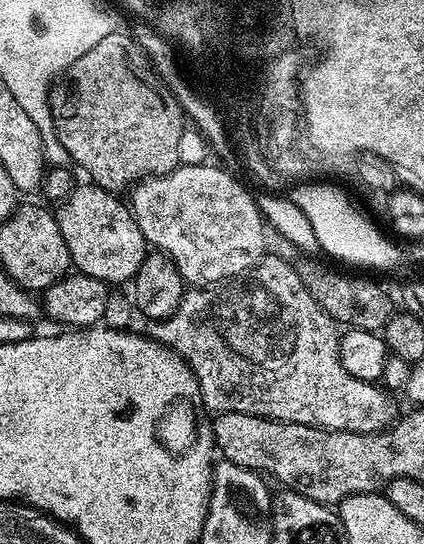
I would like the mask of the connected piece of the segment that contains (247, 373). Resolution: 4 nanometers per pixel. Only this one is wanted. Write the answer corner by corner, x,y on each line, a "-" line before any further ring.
264,256
258,265
254,265
246,273
240,273
238,277
226,283
188,288
184,292
175,313
163,320
152,320
149,327
151,327
151,330
149,330
151,340
159,341
162,345
171,346
172,349
176,349
185,358
191,370
195,372
195,378
203,396
203,404
212,414
251,413
254,417
270,417
273,421
284,423
292,421
318,429
349,431
350,433
381,433
384,429
394,425
397,420
395,401
391,398
394,396
387,389
370,381
357,379
353,375
349,375
349,371
345,371
345,367
339,361
341,333
336,323
311,297
310,291
299,277
298,268
294,264
291,266
289,262
282,261
279,257

